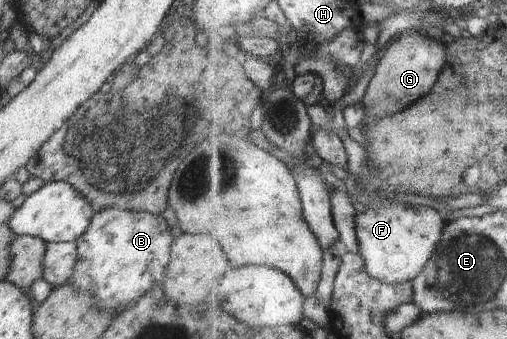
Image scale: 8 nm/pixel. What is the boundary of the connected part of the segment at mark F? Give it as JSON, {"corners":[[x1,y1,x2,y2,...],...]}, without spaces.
{"corners":[[405,203,377,205,359,207,357,217,360,252,365,257,367,270,385,284,405,284,418,279,443,242,445,227,449,222,429,206,409,206]]}

